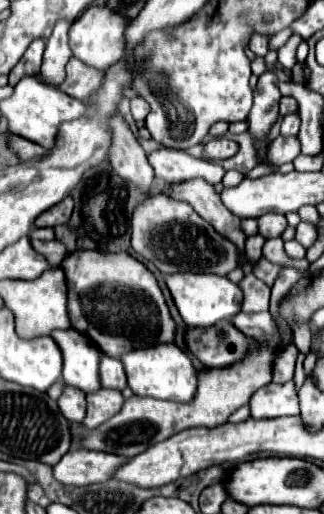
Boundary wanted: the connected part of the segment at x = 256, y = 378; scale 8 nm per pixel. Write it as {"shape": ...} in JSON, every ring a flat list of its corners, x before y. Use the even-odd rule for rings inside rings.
{"shape":[[278,329,278,335,272,337,268,345,264,345,264,353,260,353,260,357,248,357,248,361,244,361,244,365,236,365,236,369,208,369,200,373,200,389,192,405,172,405,172,401,148,401,146,397,132,397,124,403,124,409,120,409,120,413,116,413,112,421,100,425,96,433,86,433,86,437,78,437,80,423,70,423,74,443,96,451,134,457,136,453,148,449,148,445,166,441,168,437,184,429,196,425,222,425,240,405,250,401,256,389,272,381,272,355,280,345,282,345,282,331]]}

